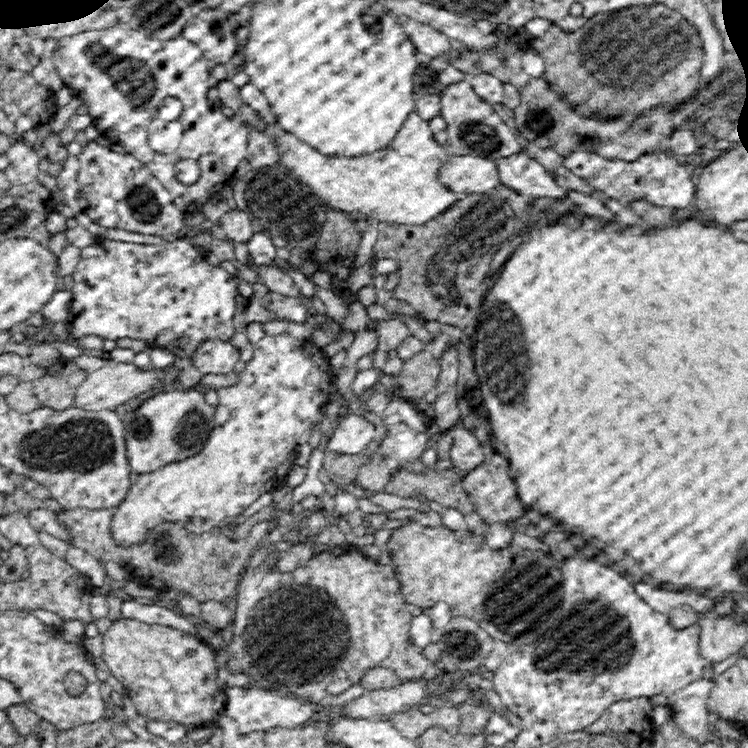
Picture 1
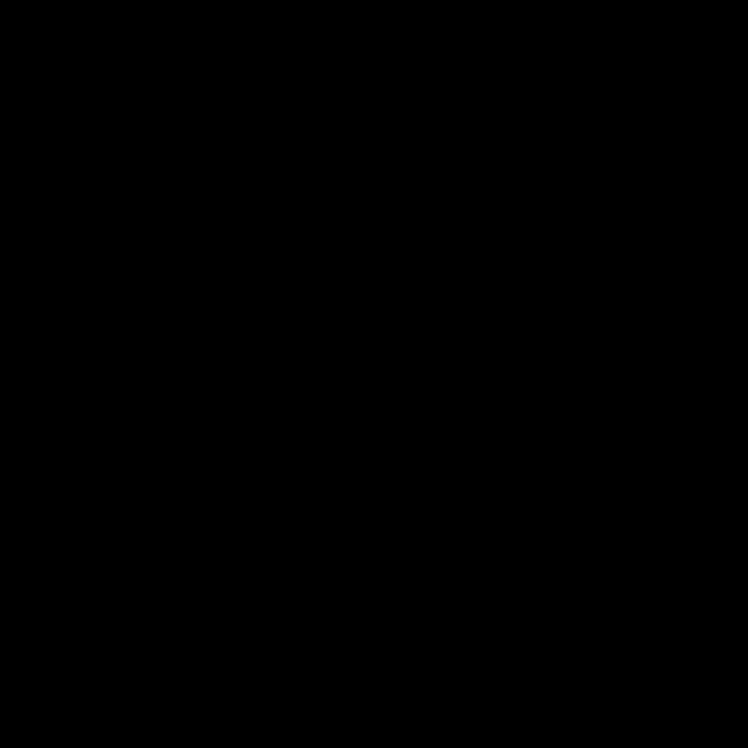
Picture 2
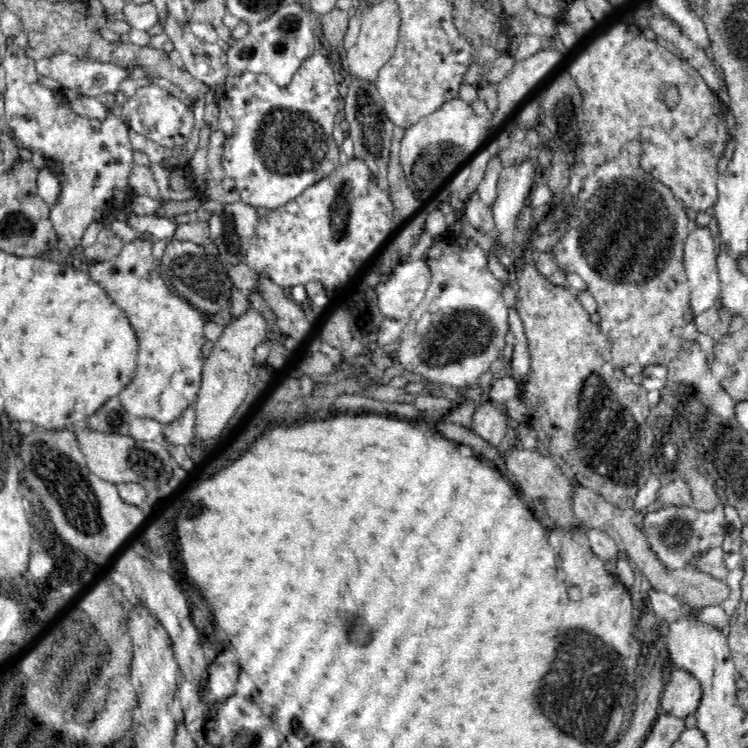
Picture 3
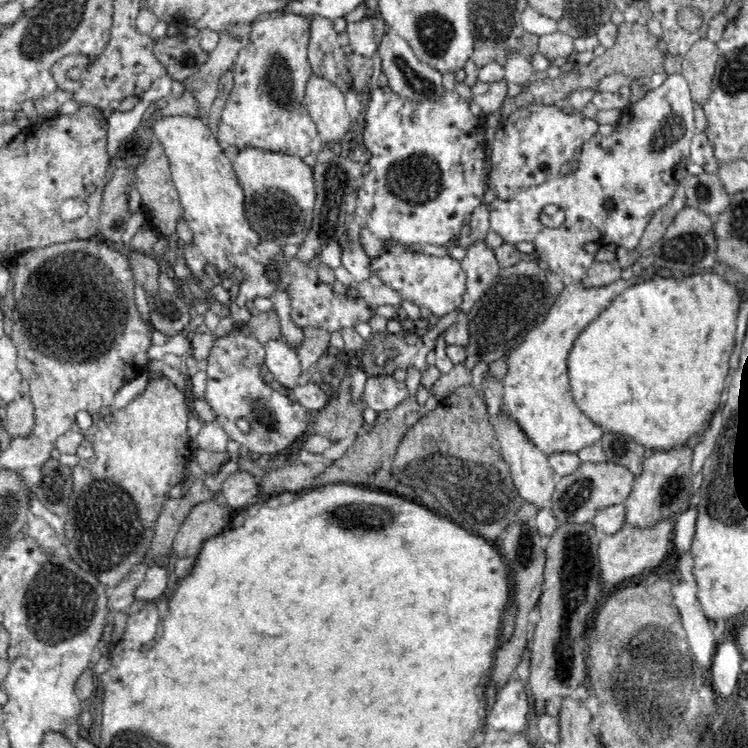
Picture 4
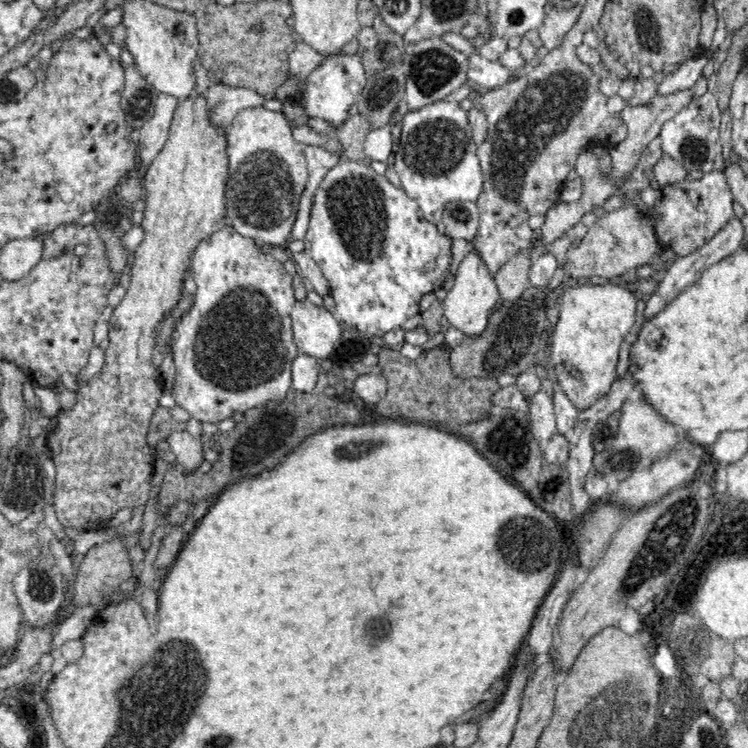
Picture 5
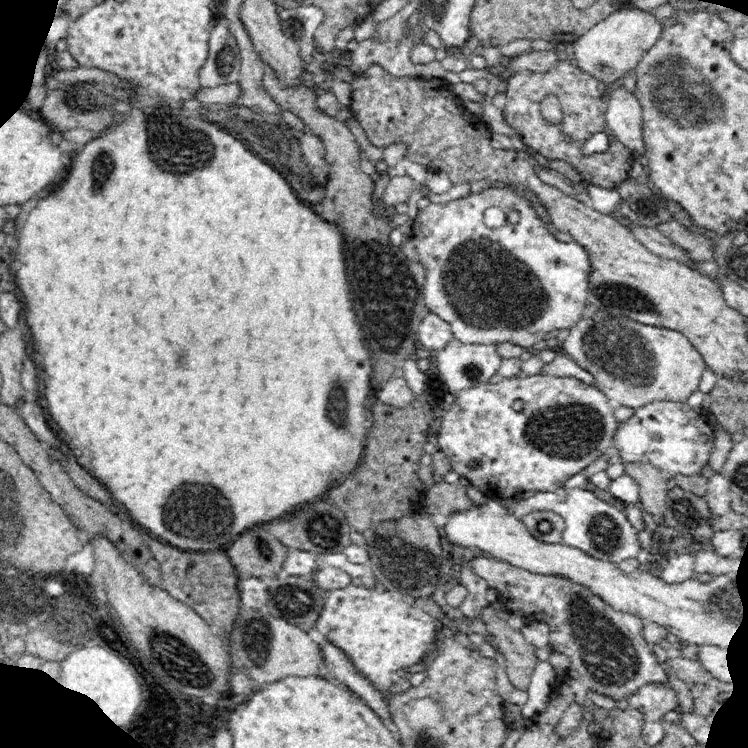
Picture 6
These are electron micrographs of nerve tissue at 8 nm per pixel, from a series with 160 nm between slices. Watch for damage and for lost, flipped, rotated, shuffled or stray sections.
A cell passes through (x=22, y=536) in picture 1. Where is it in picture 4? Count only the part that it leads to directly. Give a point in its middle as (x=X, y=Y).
(x=128, y=68)

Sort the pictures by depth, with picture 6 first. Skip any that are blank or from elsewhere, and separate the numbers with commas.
6, 5, 3, 4, 1

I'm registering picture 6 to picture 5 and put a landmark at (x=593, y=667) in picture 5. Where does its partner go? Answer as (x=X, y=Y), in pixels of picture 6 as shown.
(x=50, y=527)

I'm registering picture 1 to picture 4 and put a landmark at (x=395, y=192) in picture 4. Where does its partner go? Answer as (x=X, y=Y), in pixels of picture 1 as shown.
(x=160, y=328)

